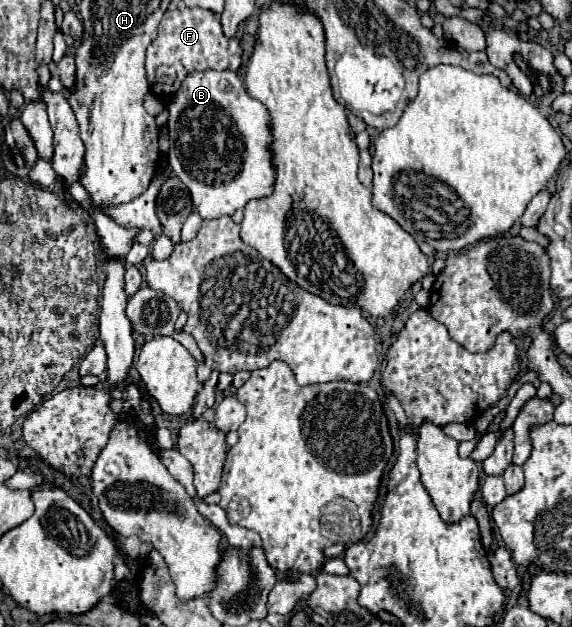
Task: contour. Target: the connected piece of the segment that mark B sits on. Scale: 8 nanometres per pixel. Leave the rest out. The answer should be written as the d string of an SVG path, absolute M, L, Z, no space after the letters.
M205 70L205 72L191 72L175 98L169 102L169 120L167 120L167 130L169 130L169 164L177 178L189 188L191 200L205 220L221 218L225 214L233 214L235 210L243 208L249 200L253 198L263 198L273 190L273 180L275 172L271 166L271 156L269 156L269 140L271 140L271 124L269 124L269 112L267 108L253 100L239 76L231 70L225 72L215 72L215 70Z

